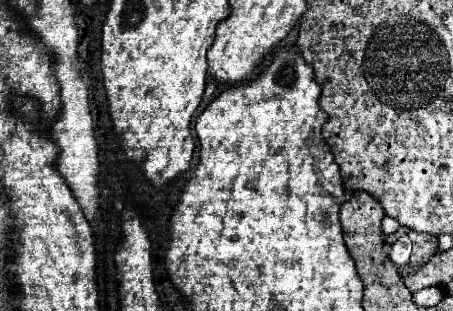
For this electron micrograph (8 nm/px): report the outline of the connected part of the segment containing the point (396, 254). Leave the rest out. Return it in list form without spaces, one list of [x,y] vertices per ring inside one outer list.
[[[401,236],[399,240],[395,240],[395,242],[391,244],[389,258],[395,262],[397,268],[407,266],[407,264],[409,264],[409,256],[411,256],[411,242],[409,242],[407,236]]]

